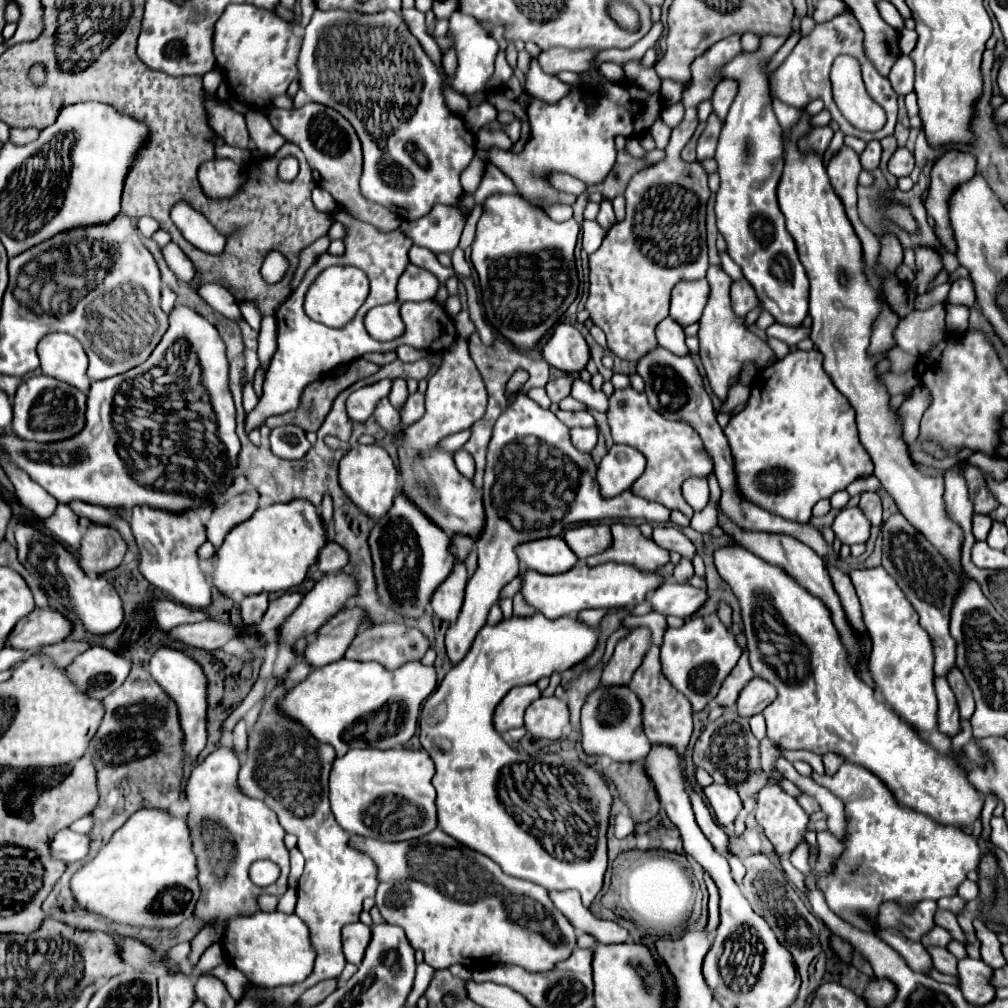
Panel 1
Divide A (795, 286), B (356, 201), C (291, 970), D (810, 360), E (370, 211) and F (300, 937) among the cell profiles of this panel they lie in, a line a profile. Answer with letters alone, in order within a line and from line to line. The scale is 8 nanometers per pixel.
A
B E
C F
D

